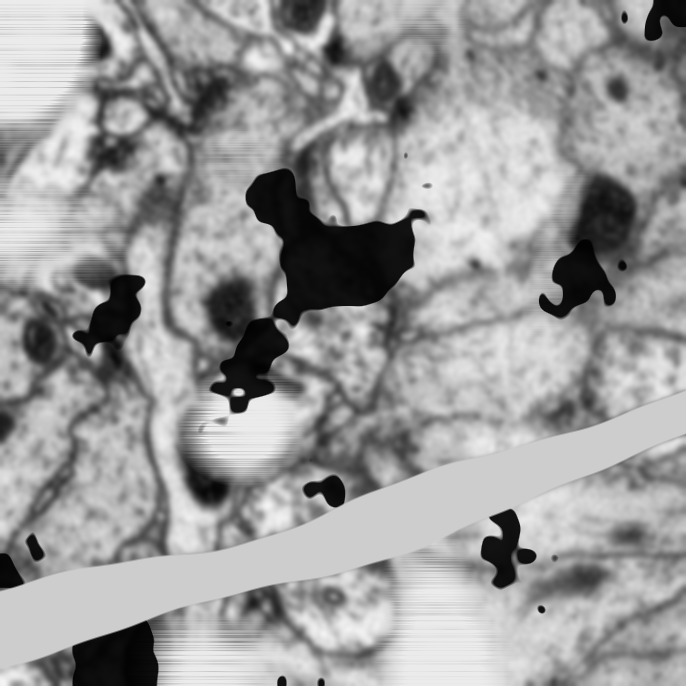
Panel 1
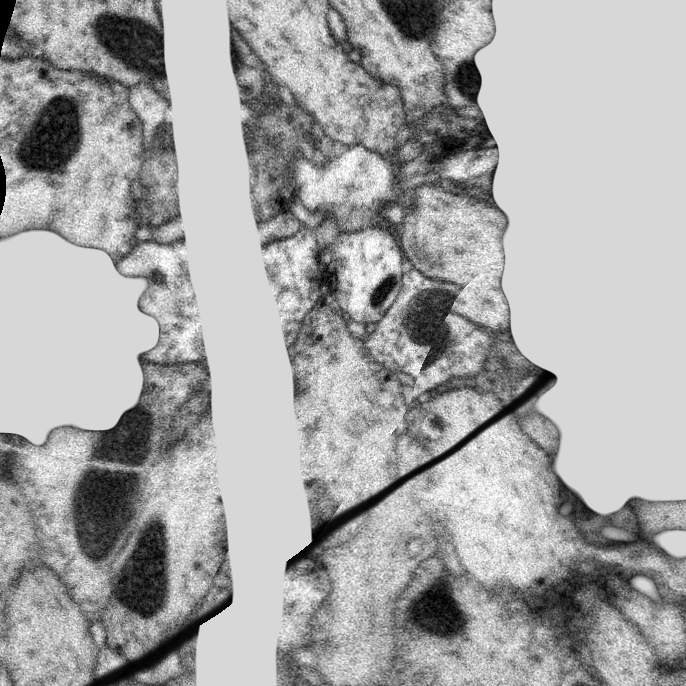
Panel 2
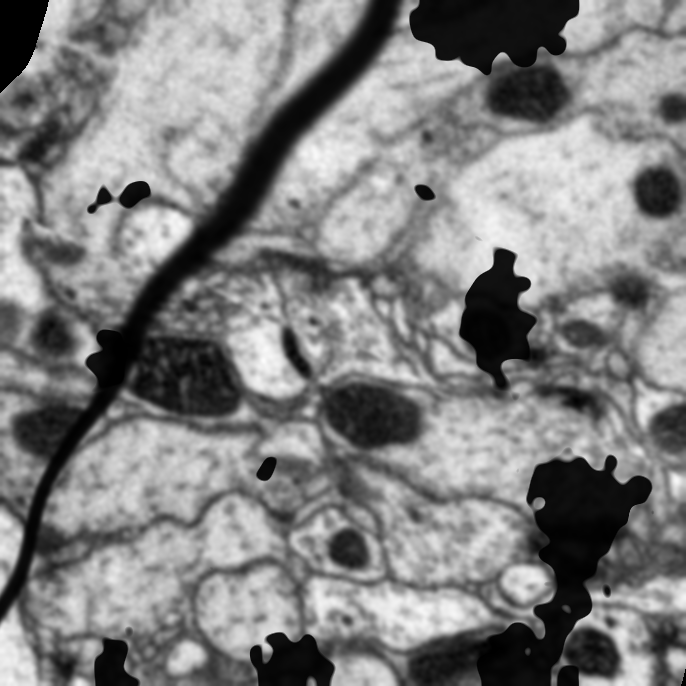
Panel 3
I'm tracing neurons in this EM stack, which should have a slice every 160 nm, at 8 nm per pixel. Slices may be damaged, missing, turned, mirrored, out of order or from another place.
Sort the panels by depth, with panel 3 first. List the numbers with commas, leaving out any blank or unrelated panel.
3, 1, 2

